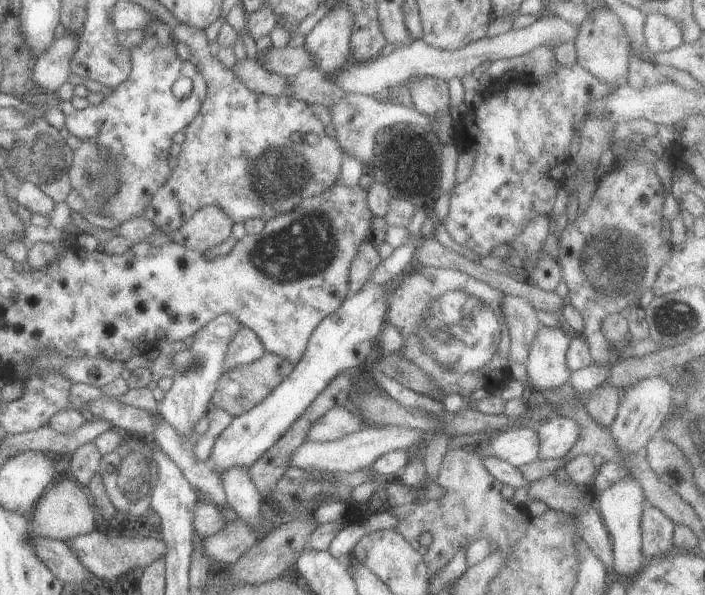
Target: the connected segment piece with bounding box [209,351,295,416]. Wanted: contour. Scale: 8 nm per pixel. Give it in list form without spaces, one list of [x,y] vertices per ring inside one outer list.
[[[265,351],[263,356],[252,363],[237,365],[233,370],[222,372],[211,395],[211,400],[209,400],[210,405],[225,410],[231,416],[243,414],[259,404],[270,392],[273,392],[275,386],[281,384],[281,381],[293,372],[294,366],[295,364],[287,362],[285,358]]]

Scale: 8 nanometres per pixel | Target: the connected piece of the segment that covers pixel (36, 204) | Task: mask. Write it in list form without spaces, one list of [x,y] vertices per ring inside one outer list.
[[[35,181],[21,182],[19,186],[5,182],[3,186],[5,186],[5,196],[9,200],[17,202],[19,206],[23,206],[31,213],[49,217],[49,213],[55,206],[55,202],[36,186]]]

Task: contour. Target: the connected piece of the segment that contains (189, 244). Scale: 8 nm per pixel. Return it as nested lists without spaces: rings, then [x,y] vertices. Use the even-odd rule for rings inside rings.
[[[203,206],[174,230],[169,239],[185,248],[204,252],[230,236],[232,225],[231,218],[227,218],[219,206]]]

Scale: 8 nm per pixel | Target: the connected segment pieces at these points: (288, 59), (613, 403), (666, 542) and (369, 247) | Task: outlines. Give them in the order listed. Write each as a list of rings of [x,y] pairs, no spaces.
[[[287,45],[281,48],[265,47],[261,52],[257,52],[253,59],[263,70],[279,76],[293,77],[303,70],[315,67],[313,56],[303,47],[294,48]]]
[[[601,386],[595,394],[591,394],[585,402],[584,409],[597,424],[608,427],[615,420],[618,409],[618,390],[613,386]]]
[[[648,502],[643,503],[639,528],[645,561],[653,556],[665,555],[674,548],[673,527],[674,523],[666,514]]]
[[[365,238],[359,244],[359,250],[353,257],[349,266],[349,274],[347,278],[347,288],[349,294],[356,293],[371,276],[371,272],[375,270],[375,266],[381,262],[375,246],[371,239]]]

